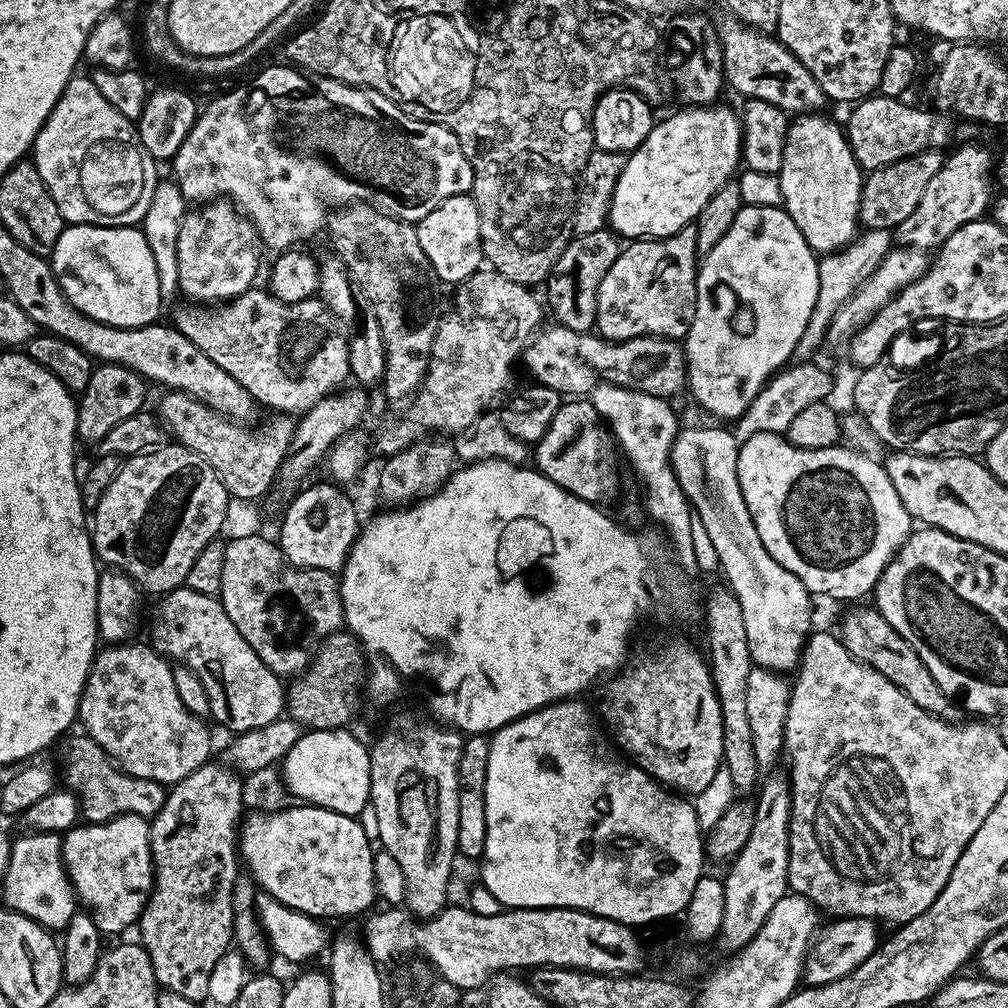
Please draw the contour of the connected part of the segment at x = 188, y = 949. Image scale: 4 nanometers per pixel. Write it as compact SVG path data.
M209 762L202 765L198 770L186 774L186 778L182 778L177 784L168 788L168 797L162 810L158 810L158 814L151 817L148 826L150 850L152 851L152 893L148 895L148 904L144 907L144 912L138 921L138 929L140 928L138 940L139 943L143 944L146 954L150 954L150 962L154 966L157 985L163 990L174 991L175 994L180 994L184 998L197 1002L208 1000L207 987L210 974L213 973L218 960L233 943L231 894L238 877L238 871L236 871L236 864L238 868L238 829L246 812L246 807L244 808L244 784L239 779L243 780L227 763Z

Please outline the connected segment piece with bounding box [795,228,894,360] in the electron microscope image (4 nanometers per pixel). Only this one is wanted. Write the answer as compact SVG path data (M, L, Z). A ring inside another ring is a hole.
M891 229L861 231L856 239L847 247L838 252L827 253L818 261L818 301L811 311L807 328L802 332L795 355L801 359L809 359L822 344L825 343L828 334L828 326L837 313L853 294L864 284L866 278L878 268L884 260L886 253L894 246L894 234Z

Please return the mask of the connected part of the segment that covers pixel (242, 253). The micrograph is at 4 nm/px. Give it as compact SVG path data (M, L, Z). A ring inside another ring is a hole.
M221 198L188 210L178 230L179 291L192 302L227 302L241 296L257 283L260 252L255 226L231 200Z

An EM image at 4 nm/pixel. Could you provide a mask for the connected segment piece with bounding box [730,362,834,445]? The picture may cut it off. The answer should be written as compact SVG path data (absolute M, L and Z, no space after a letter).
M798 362L798 365L791 365L786 369L778 372L773 376L754 398L754 402L745 410L743 415L733 423L731 432L734 438L740 445L746 443L754 434L758 433L787 433L791 422L794 422L795 415L799 411L804 410L807 406L812 405L816 401L827 401L830 395L834 392L834 378L826 370L822 370L818 365L812 364L814 362Z

